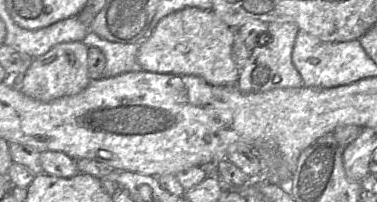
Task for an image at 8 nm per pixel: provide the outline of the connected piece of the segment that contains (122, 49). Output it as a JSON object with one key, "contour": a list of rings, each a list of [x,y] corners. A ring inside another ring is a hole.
{"contour":[[[88,31],[82,43],[88,48],[98,48],[104,54],[106,67],[103,78],[141,70],[137,62],[137,54],[141,43],[113,43],[102,39],[92,31]]]}

